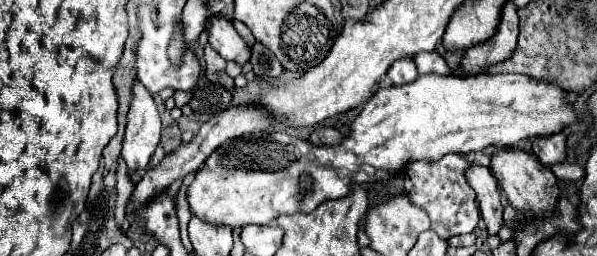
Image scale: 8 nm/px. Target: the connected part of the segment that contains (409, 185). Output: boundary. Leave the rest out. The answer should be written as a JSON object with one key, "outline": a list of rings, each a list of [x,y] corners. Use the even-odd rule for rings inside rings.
{"outline":[[[447,154],[435,162],[415,160],[407,164],[405,192],[413,204],[425,208],[431,220],[431,230],[435,230],[439,238],[449,240],[455,234],[469,234],[477,228],[479,206],[473,188],[465,180],[467,168],[469,162],[461,154]]]}

